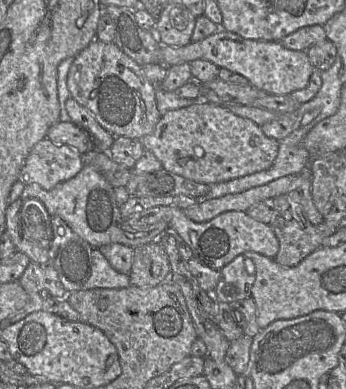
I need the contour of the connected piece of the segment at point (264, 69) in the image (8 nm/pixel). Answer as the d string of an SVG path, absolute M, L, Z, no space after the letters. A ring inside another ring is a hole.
M223 28L201 41L191 41L181 47L161 45L160 63L172 66L194 60L208 60L219 68L226 68L245 77L255 88L273 95L289 95L305 88L315 69L306 51L285 48L279 41L247 39Z

